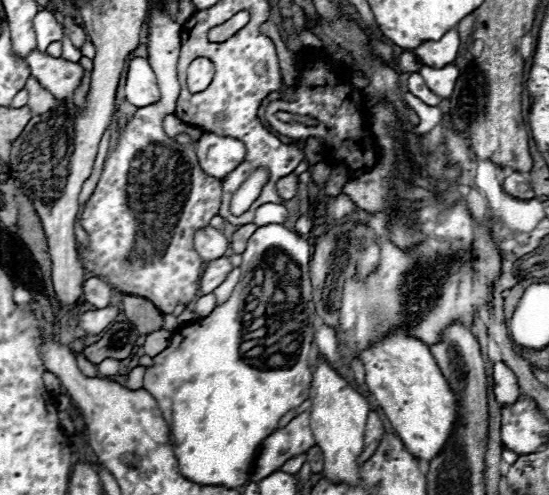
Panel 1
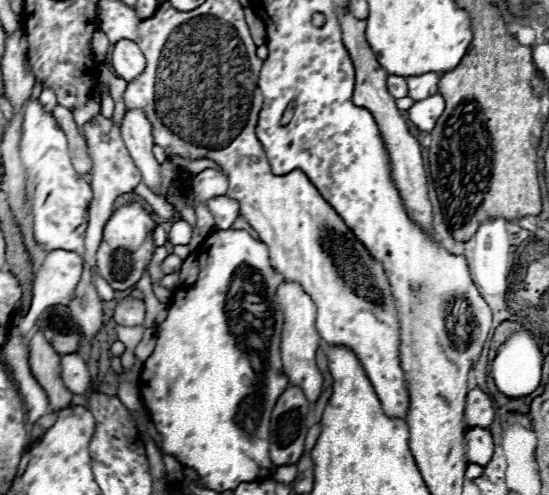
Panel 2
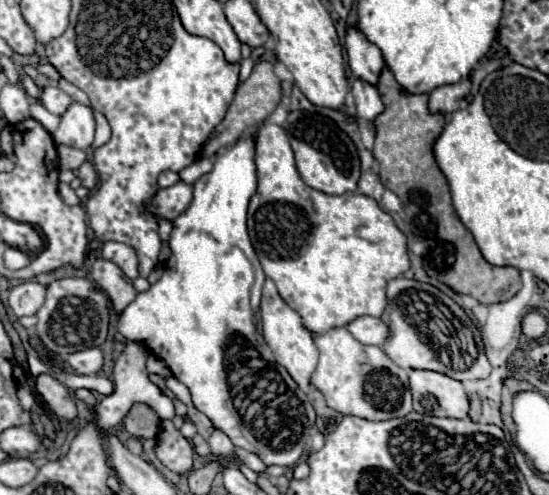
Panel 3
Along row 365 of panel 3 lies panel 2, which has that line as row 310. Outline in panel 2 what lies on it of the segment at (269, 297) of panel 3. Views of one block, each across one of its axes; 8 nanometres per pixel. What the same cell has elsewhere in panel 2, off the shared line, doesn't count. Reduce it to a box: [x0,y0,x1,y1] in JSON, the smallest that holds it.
[276,282,322,404]

